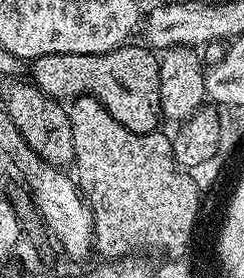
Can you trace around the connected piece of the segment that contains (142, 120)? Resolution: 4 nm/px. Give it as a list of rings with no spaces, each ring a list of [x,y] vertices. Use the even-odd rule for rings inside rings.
[[[126,43],[120,49],[106,53],[56,53],[36,57],[31,63],[32,84],[49,97],[72,99],[86,96],[99,99],[102,107],[123,123],[127,131],[152,133],[163,121],[159,99],[159,57],[144,44],[133,44]]]

